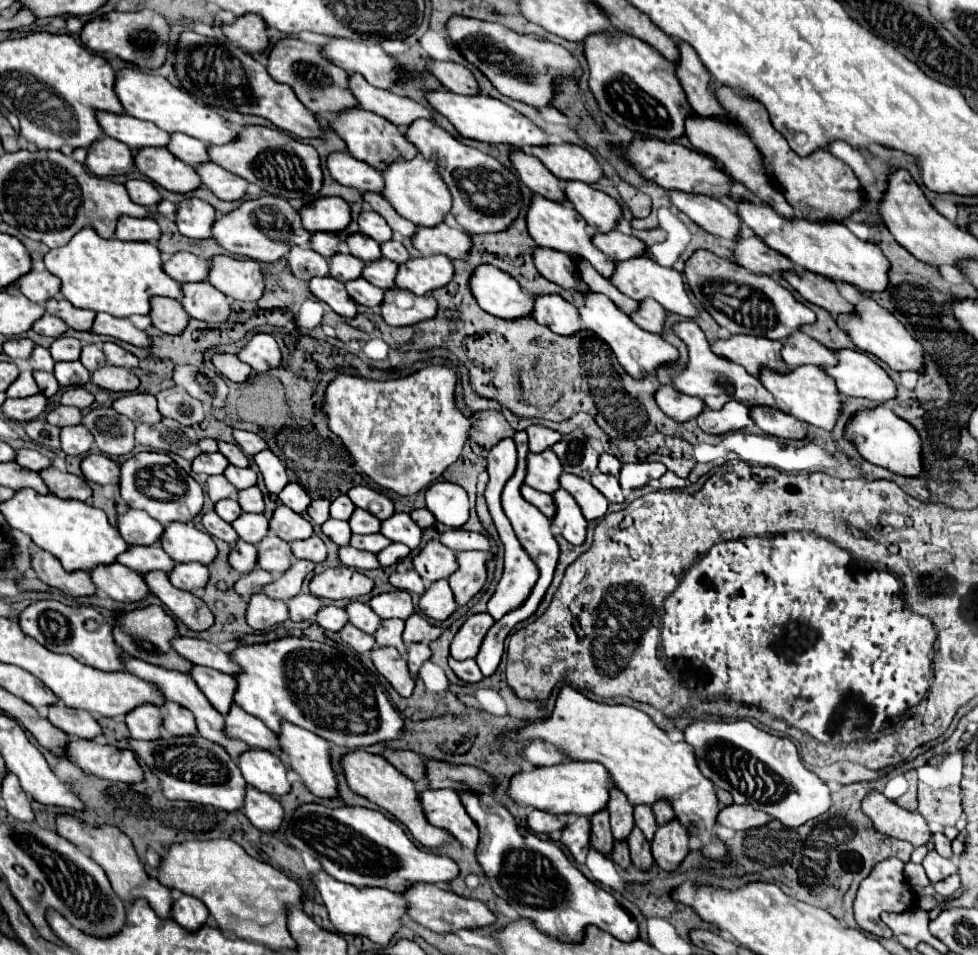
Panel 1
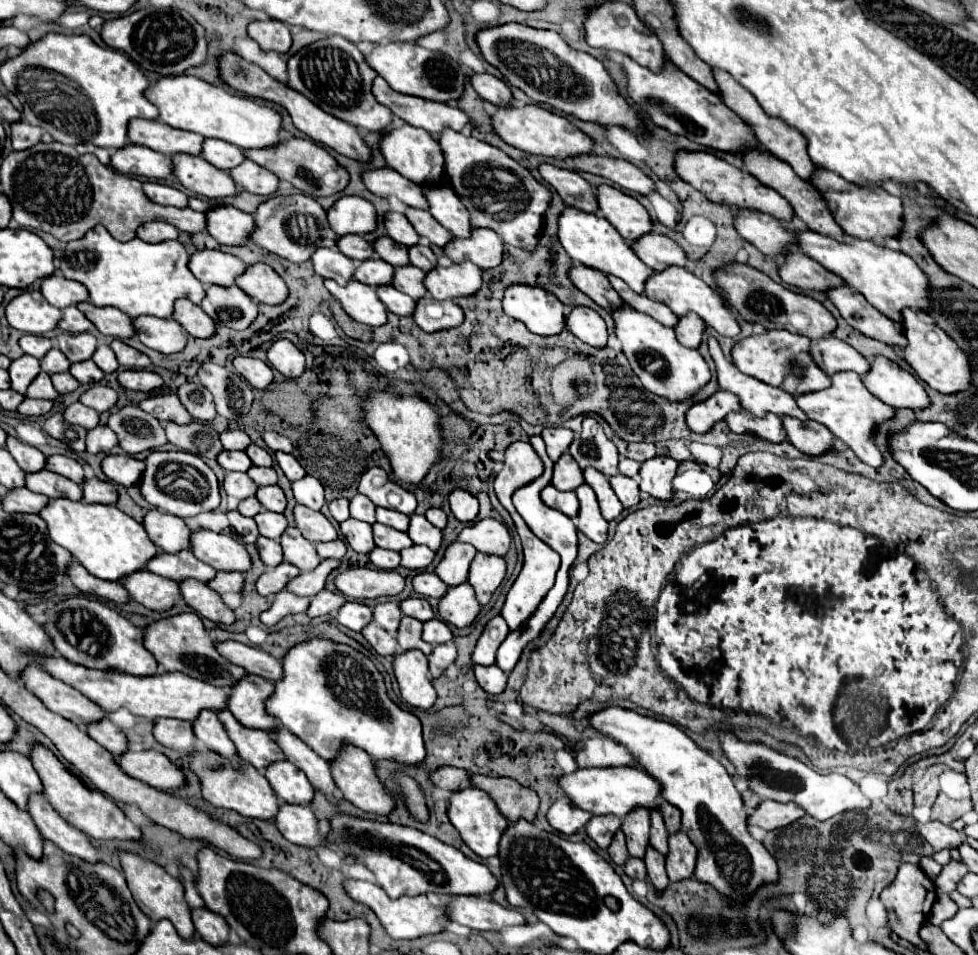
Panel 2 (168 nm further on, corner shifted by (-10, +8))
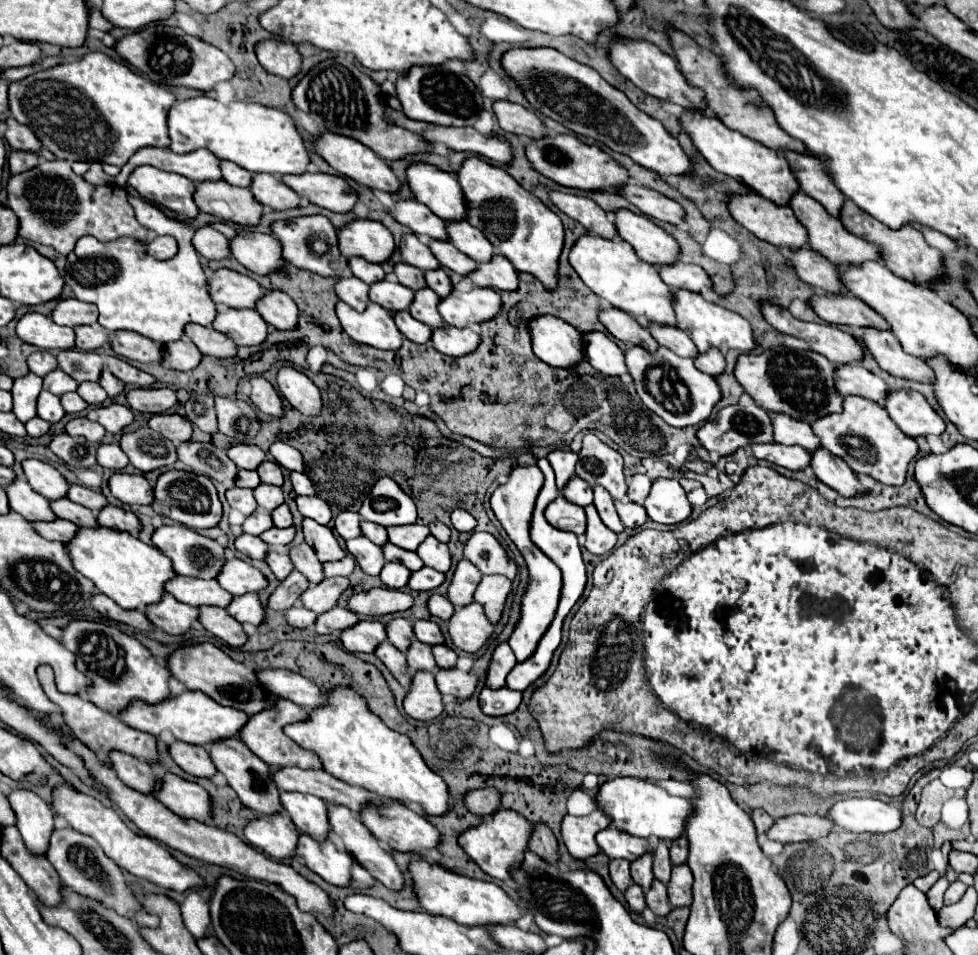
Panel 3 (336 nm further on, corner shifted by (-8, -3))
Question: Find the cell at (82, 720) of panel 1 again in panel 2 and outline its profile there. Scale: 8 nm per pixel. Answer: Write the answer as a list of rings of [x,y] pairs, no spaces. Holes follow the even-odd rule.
[[[109,719],[91,725],[91,727],[89,727],[89,735],[91,735],[101,747],[105,747],[115,759],[119,759],[119,757],[121,757],[123,753],[127,753],[127,749],[129,749],[125,733],[123,733],[119,727],[115,727]]]

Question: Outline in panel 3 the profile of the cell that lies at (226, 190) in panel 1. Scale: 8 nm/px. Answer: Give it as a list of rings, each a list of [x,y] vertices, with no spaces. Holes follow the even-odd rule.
[[[259,172],[253,176],[249,190],[259,200],[259,204],[269,206],[273,210],[287,210],[299,204],[299,196],[291,188],[287,188],[277,176]]]

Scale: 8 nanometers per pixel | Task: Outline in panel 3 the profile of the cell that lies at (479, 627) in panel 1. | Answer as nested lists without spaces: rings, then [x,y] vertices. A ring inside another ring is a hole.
[[[499,642],[497,648],[493,650],[493,656],[491,656],[491,662],[489,662],[489,668],[487,668],[485,684],[489,688],[505,686],[505,676],[509,674],[509,670],[513,668],[515,662],[517,660],[515,660],[513,650],[509,648],[509,644],[507,642]]]

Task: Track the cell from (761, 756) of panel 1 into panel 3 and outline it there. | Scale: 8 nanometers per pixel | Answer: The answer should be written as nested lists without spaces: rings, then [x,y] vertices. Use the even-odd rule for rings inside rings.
[[[841,798],[835,802],[827,812],[835,826],[851,830],[851,832],[891,832],[901,824],[901,810],[899,806],[885,804],[877,798]]]

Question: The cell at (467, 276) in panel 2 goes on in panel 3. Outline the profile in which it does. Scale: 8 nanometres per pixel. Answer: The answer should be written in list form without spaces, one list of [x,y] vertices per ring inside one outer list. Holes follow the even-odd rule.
[[[453,288],[449,296],[441,298],[437,308],[447,324],[463,328],[493,318],[501,308],[501,298],[493,288],[473,288],[469,292]]]

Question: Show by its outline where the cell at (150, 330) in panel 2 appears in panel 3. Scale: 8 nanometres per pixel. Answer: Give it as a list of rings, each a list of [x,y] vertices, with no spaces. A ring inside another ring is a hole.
[[[175,340],[165,344],[165,356],[161,358],[161,364],[165,368],[173,368],[173,370],[193,370],[201,360],[201,352],[199,348],[187,340]]]

